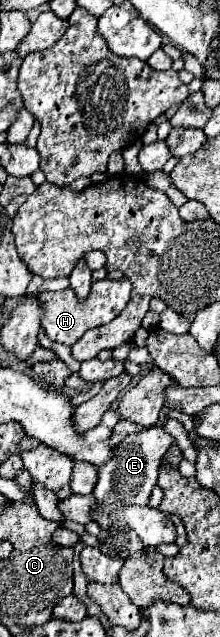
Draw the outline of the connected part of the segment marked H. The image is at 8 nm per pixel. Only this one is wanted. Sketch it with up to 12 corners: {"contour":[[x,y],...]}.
{"contour":[[103,278],[75,292],[43,292],[45,336],[73,346],[127,306],[131,282]]}

